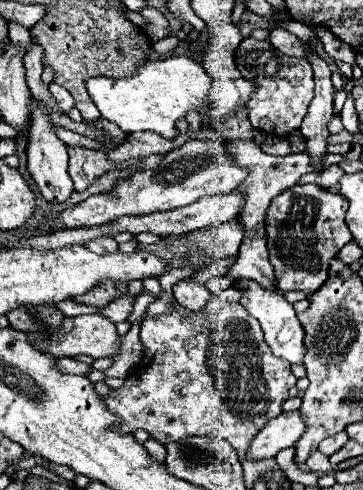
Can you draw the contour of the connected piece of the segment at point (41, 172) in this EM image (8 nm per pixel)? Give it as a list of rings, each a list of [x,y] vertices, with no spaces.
[[[30,106],[34,112],[34,120],[30,122],[30,142],[28,142],[28,172],[32,174],[34,182],[38,184],[40,194],[44,196],[46,202],[64,202],[72,196],[74,192],[74,184],[72,178],[68,176],[68,152],[66,152],[66,144],[62,140],[56,138],[56,134],[52,132],[50,120],[46,120],[46,116],[42,116],[42,112],[38,112],[36,106]]]

